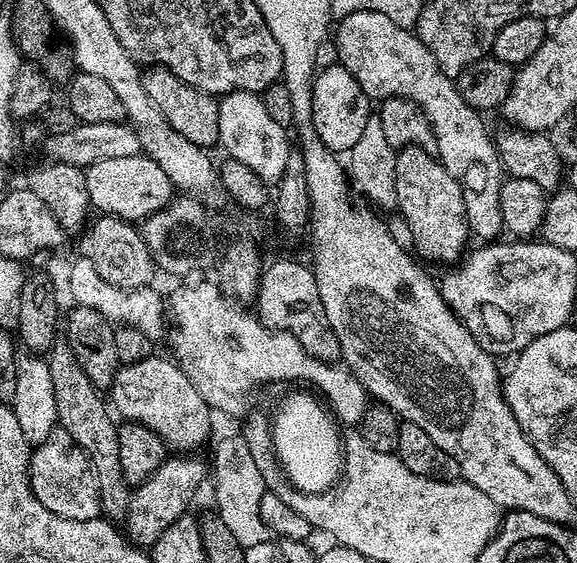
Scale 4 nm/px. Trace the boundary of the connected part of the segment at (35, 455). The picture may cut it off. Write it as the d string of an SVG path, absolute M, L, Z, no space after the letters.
M60 429L52 431L42 443L32 448L29 457L29 484L39 505L67 517L71 521L87 521L101 515L101 502L97 492L97 479L89 456L71 437L71 433Z

